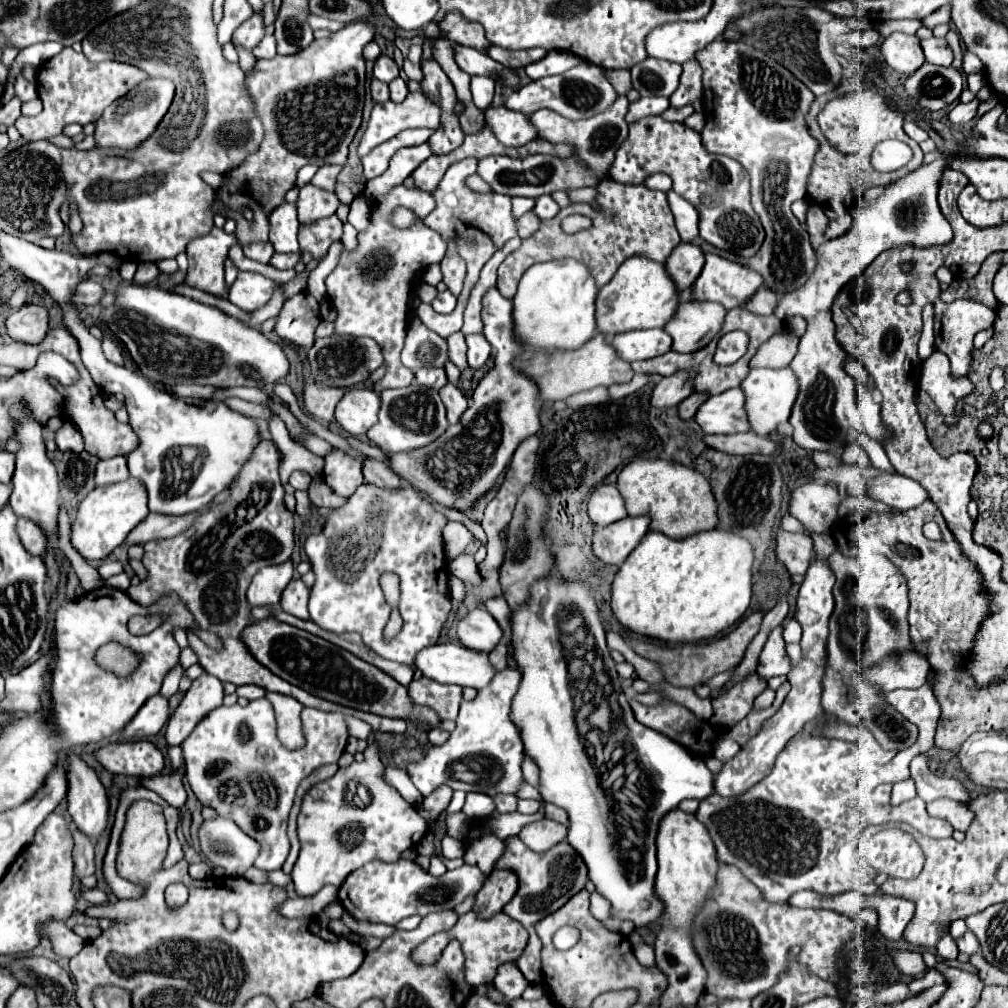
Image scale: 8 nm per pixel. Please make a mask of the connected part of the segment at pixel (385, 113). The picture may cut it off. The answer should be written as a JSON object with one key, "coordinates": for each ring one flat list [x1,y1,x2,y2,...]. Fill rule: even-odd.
{"coordinates":[[409,92,403,102,387,100,375,104,367,132,359,144,359,156,369,154,375,146,407,128,437,128,439,118,441,106,421,92]]}

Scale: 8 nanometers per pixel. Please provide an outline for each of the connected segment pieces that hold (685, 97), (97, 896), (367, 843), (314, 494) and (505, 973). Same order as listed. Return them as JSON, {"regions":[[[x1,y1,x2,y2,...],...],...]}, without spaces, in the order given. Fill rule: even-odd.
{"regions":[[[695,58,685,62,679,88,671,94,669,102,679,108,679,106,685,106,685,104,691,104,691,102,699,100,701,94,703,94,701,74,703,74,703,70,701,70,701,66,699,66,699,62]],[[98,888,84,890,81,896,93,905,101,905,107,900,107,894]],[[371,744,365,750,363,762,339,768,333,778,319,782,305,794,297,818,301,852,291,872,299,896,311,896,325,884,341,886,349,872,371,860,397,862,401,852,415,848,423,840,427,834,427,822,417,814,415,806,403,800,397,788,385,782,383,772,385,766,379,760,377,744],[351,784,357,784,357,792,353,792],[351,828,355,828,355,838,349,834]],[[313,478,313,482,311,482,311,486,309,486,309,500,311,500,311,504,313,506,317,506,317,508,337,508,337,506,341,506,345,500,341,498,341,496,337,496,325,482,323,482,323,478]],[[505,962,503,966,499,966,493,984,497,986,497,990,507,1000,519,998,523,994,523,990,529,986,529,982,525,982,521,970,517,970,517,964,515,962]]]}

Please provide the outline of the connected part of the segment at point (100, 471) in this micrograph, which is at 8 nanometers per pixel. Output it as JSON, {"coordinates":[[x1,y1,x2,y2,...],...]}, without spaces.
{"coordinates":[[125,456,107,458,107,460,99,460,99,464,97,464,95,484,97,486,111,486,117,482,123,482,127,476,129,476,129,472,125,470]]}

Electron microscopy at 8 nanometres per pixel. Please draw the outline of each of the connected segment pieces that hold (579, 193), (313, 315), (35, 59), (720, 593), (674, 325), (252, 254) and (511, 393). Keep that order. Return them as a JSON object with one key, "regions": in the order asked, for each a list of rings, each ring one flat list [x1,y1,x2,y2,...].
{"regions":[[[581,188,581,190,571,190,569,192,571,200,573,202,585,202,585,204,595,204,595,196,597,196,597,190,595,188]],[[299,292,283,304,275,332,301,348,311,348,319,322,319,302,309,292]],[[43,42,43,44,33,44,29,48,25,48,17,58,15,58,15,64,13,64,13,72,19,74,21,66,23,64,33,64,33,66,41,66,43,62,47,62,49,58,53,58,55,54,59,54,63,50,61,44,57,42]],[[707,530,685,540,671,540,661,532,647,532,639,546,619,566,611,584,611,610,629,632,657,638,671,644,699,642,731,628,745,614,751,602,753,548,739,534]],[[683,302,677,306,671,320,663,330,673,338,671,350,675,352,697,352,707,346,709,340,723,326,727,310,717,302]],[[269,242,267,244,255,244,255,246,249,244,243,250,245,250,245,254,249,258,255,258,257,262,263,262,263,264,267,264,271,260,271,256,273,256,273,246]],[[489,288,483,296,483,334,497,350,495,366,475,388,467,410,457,424,451,424,441,438,411,452,385,452,389,468,403,478,409,486,429,496,433,504,443,508,455,508,459,512,471,510,479,498,483,498,497,482,499,474,511,462,517,446,539,430,537,396,539,390,533,380,513,370,513,358,523,346,513,336,511,320,513,302,503,298,495,288]]]}

